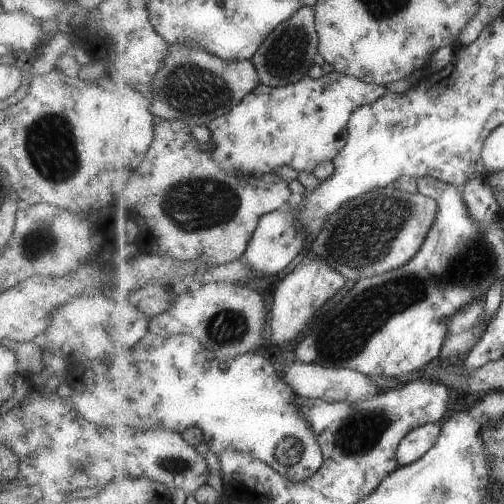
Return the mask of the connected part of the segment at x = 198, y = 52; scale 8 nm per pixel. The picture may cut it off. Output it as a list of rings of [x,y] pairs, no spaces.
[[[175,43],[170,48],[164,65],[153,75],[152,81],[144,90],[151,96],[152,111],[159,120],[185,121],[196,128],[207,126],[212,120],[225,116],[260,84],[260,76],[252,59],[227,60],[207,49],[190,48],[183,43]]]

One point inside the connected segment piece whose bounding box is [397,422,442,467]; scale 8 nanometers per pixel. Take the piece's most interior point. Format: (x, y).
(418, 442)

